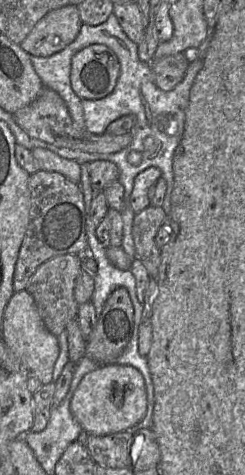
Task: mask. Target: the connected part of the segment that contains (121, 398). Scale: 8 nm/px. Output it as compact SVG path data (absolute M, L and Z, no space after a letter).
M109 364L88 372L71 399L70 410L82 429L103 436L126 431L138 424L147 410L147 394L142 374L129 365Z

